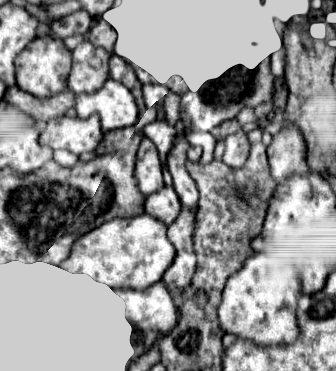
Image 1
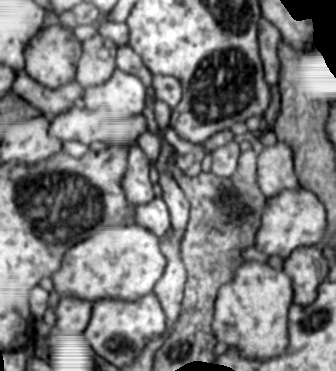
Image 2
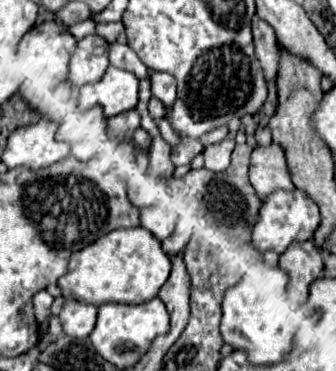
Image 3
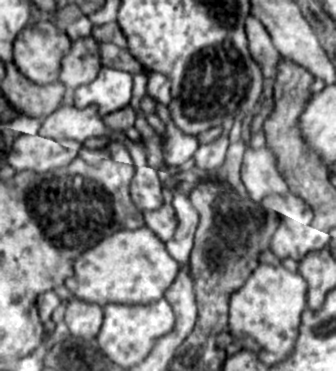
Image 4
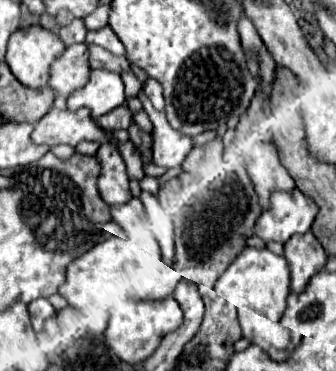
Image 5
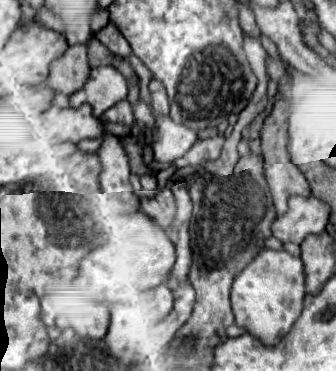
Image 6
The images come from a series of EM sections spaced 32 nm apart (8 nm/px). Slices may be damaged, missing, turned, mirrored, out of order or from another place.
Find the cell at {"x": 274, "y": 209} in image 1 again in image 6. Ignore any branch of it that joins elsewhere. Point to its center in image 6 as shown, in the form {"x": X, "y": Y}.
{"x": 306, "y": 216}

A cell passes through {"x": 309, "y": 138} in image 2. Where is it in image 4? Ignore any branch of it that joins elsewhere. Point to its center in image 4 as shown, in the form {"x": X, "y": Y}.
{"x": 305, "y": 177}

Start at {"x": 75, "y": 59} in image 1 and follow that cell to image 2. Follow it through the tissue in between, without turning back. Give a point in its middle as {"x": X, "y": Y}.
{"x": 96, "y": 66}

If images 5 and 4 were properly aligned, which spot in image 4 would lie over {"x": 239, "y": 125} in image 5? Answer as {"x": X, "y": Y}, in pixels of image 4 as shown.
{"x": 246, "y": 120}

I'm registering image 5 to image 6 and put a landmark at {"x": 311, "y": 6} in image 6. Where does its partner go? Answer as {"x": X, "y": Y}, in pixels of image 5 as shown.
{"x": 309, "y": 10}

